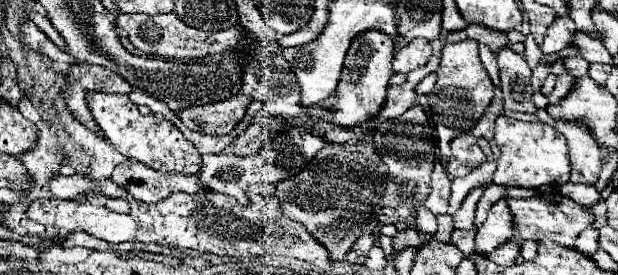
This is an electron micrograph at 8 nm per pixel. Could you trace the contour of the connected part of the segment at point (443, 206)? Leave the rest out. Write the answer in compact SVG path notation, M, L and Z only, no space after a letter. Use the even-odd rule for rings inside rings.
M436 160L434 172L432 172L432 192L426 200L426 206L434 212L434 214L446 214L448 210L448 198L450 198L450 178L446 174L446 170L442 168L442 164Z

